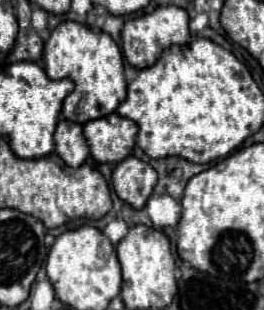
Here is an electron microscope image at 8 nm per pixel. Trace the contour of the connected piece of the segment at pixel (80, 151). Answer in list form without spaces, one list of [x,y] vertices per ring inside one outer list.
[[[61,119],[55,131],[55,145],[57,155],[73,169],[81,167],[89,159],[89,145],[83,137],[83,127],[79,123]]]

